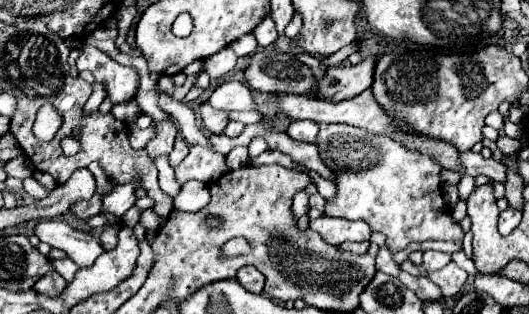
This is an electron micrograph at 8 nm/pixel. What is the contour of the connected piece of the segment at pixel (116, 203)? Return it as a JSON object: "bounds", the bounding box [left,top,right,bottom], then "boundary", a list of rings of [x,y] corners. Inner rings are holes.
{"bounds":[103,184,137,218],"boundary":[[[131,184],[117,186],[111,194],[103,198],[103,210],[107,214],[115,214],[117,218],[121,218],[135,204],[135,188],[137,186],[131,186]]]}

